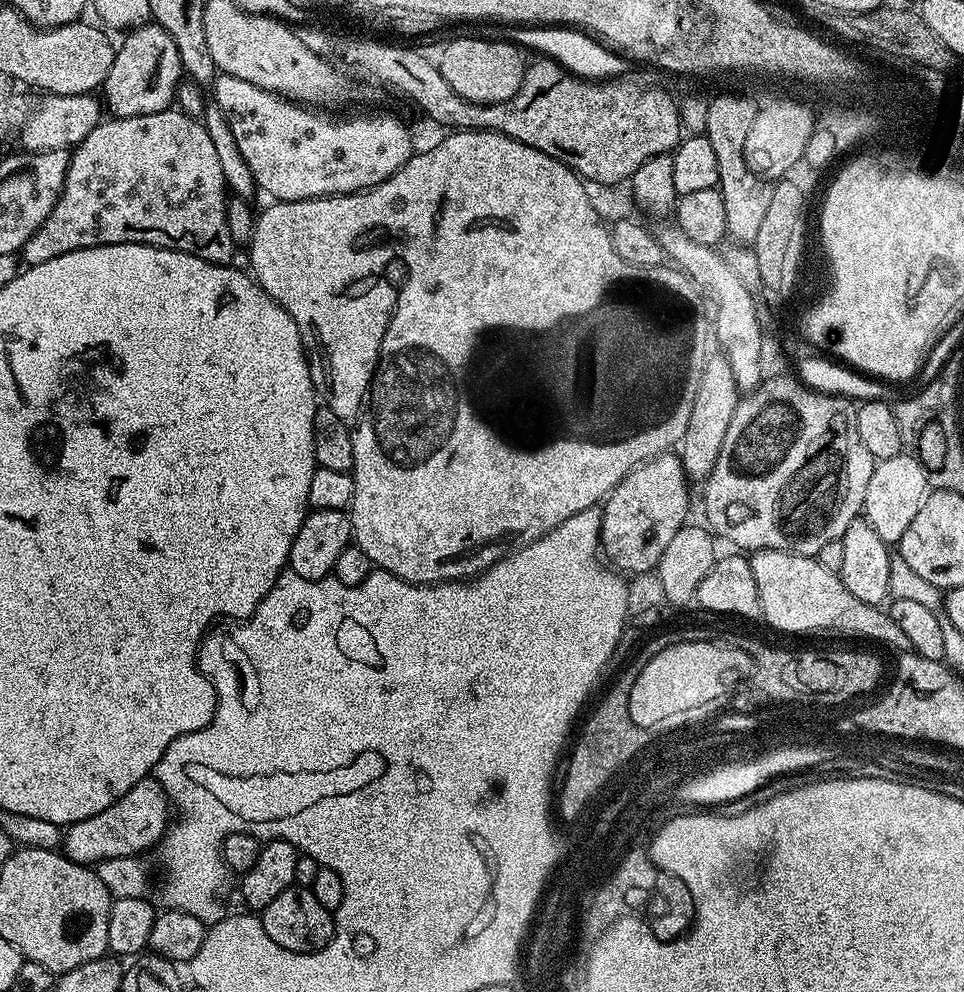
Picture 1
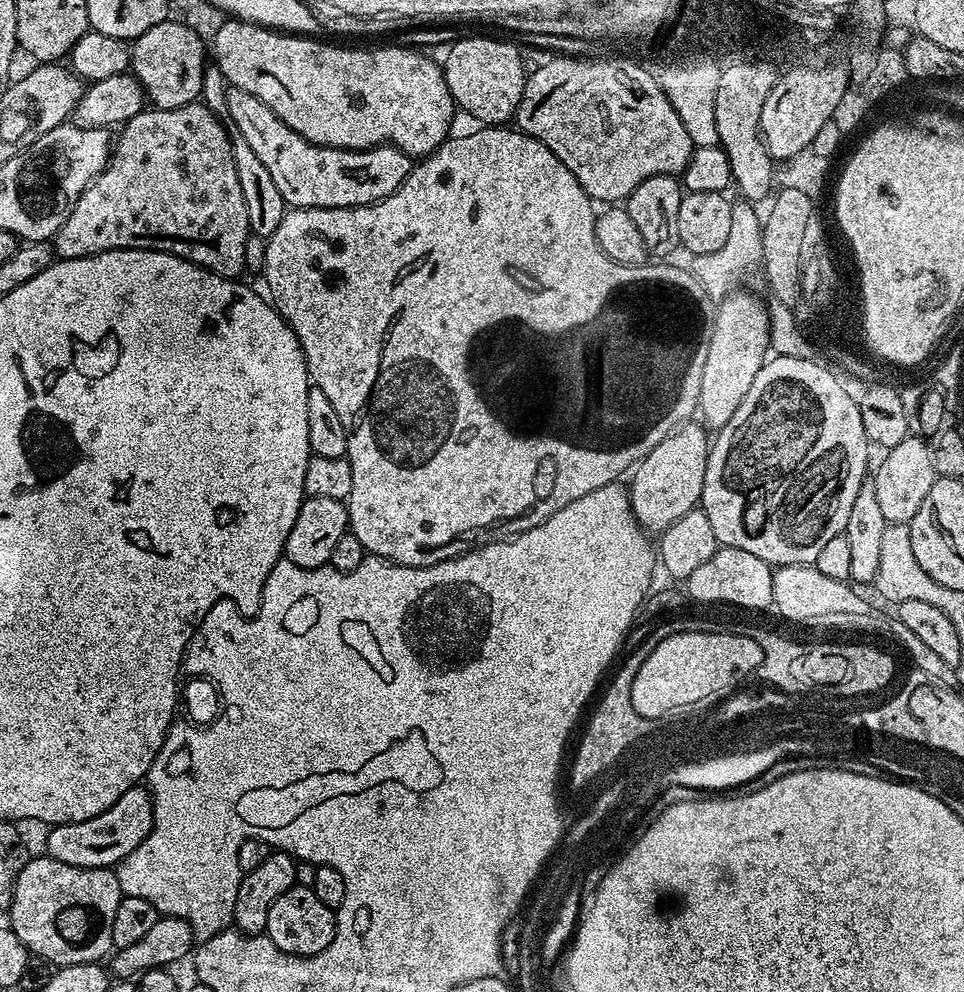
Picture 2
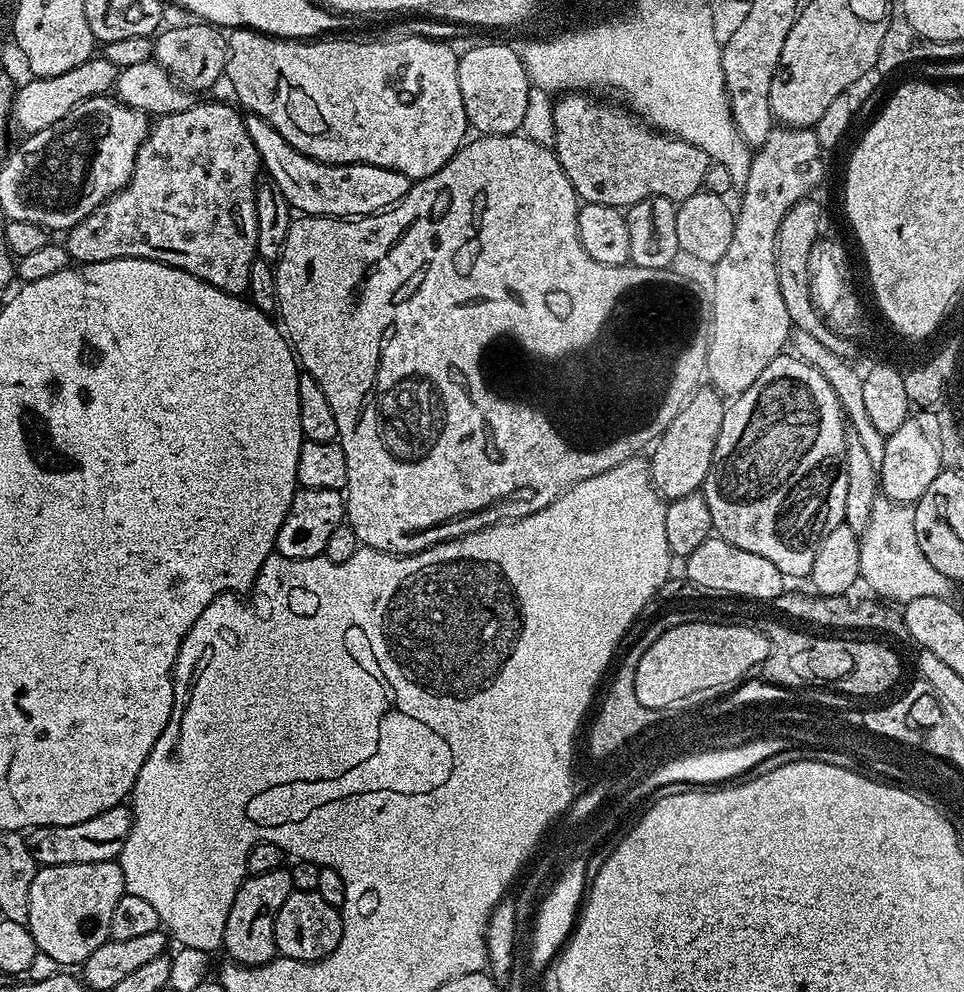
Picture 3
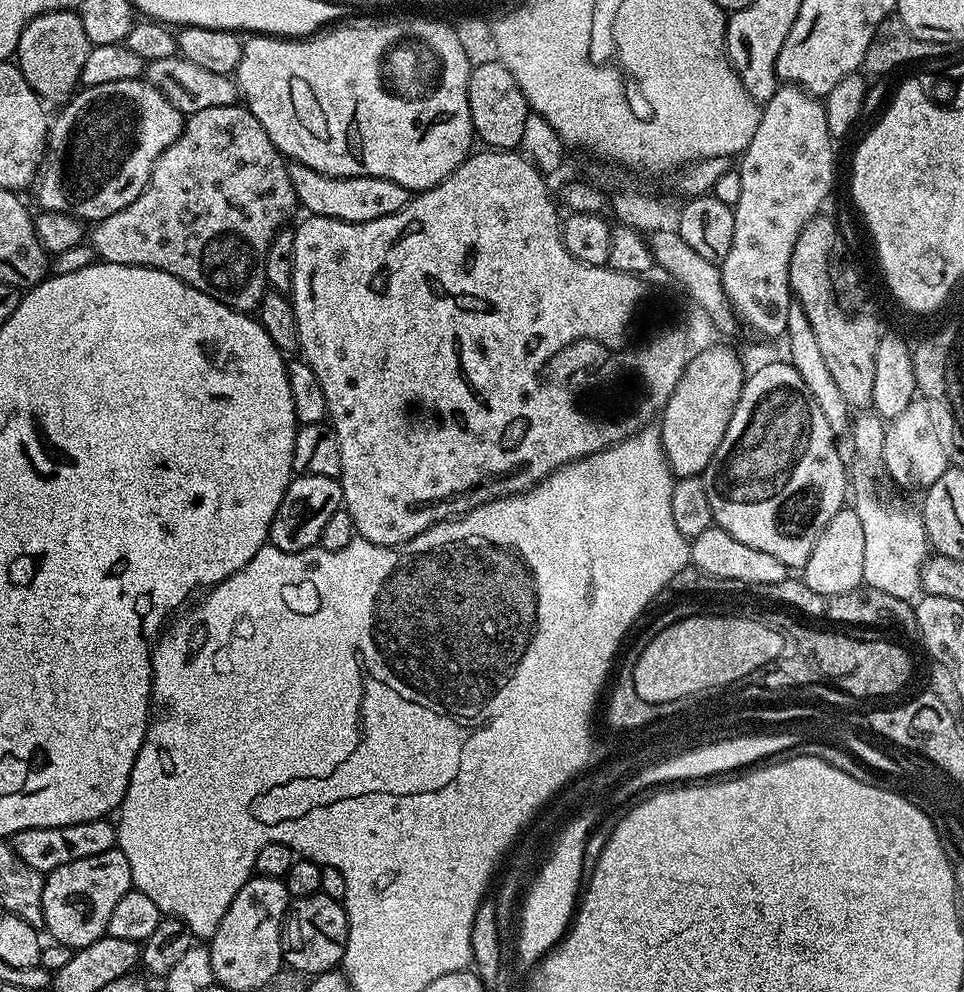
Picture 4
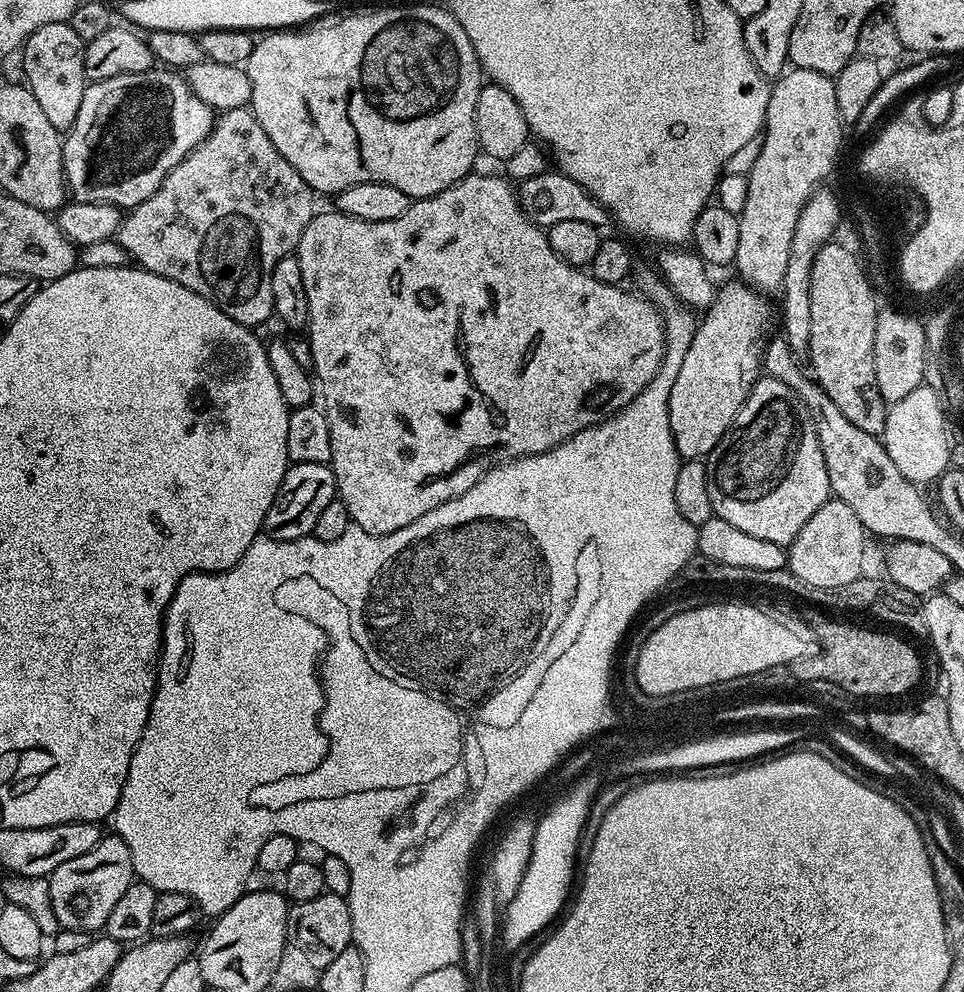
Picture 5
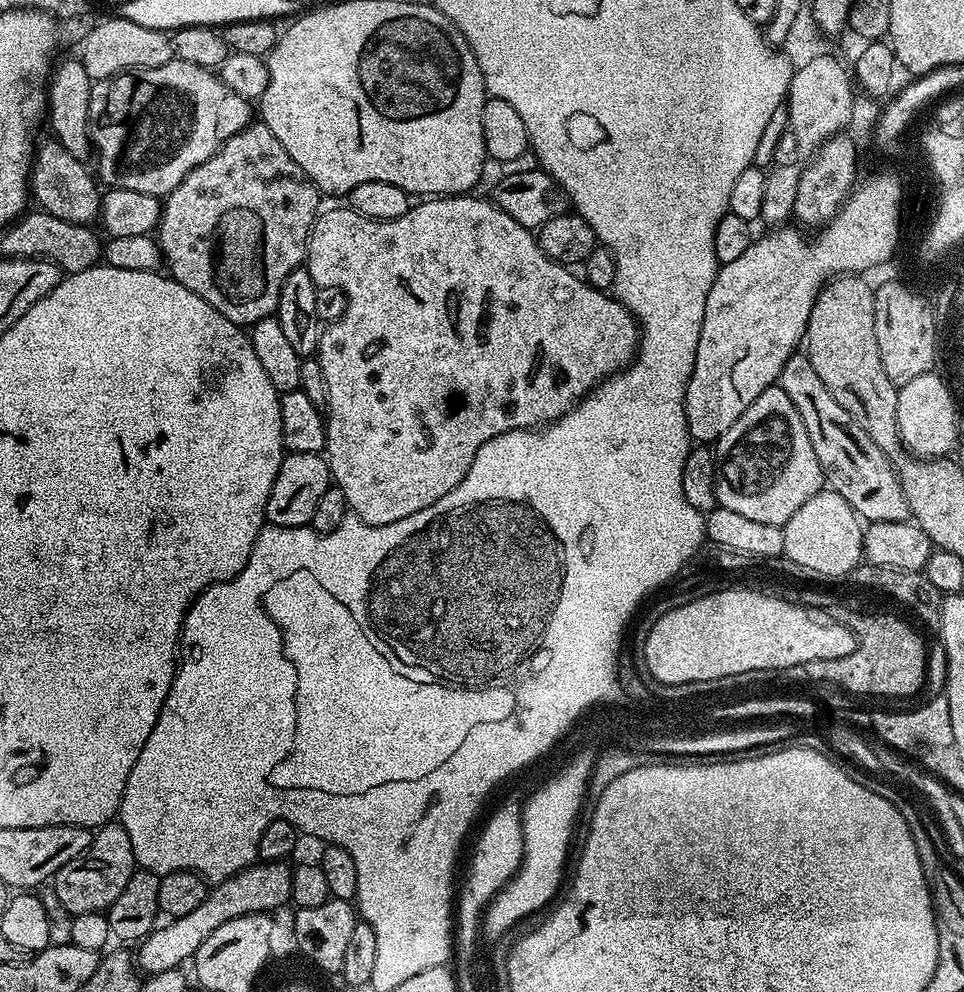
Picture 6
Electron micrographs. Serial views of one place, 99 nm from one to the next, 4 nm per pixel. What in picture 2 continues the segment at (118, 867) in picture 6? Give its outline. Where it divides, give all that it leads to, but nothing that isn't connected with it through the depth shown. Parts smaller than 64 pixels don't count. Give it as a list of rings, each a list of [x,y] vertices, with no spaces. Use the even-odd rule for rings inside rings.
[[[47,854],[39,855],[33,855],[24,863],[12,887],[12,903],[6,912],[12,919],[12,932],[18,934],[32,956],[40,956],[55,967],[103,961],[113,951],[111,935],[121,899],[119,875],[112,868],[75,868]]]

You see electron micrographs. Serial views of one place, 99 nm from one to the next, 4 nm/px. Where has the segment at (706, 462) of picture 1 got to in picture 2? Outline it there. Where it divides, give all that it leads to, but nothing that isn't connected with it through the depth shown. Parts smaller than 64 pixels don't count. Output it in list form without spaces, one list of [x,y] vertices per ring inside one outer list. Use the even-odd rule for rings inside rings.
[[[729,292],[715,309],[714,323],[708,332],[706,362],[700,364],[696,412],[699,423],[705,429],[719,430],[726,426],[726,422],[730,422],[730,418],[734,418],[734,410],[742,406],[742,398],[746,398],[746,390],[750,390],[754,383],[754,378],[766,359],[764,351],[768,352],[769,348],[768,310],[765,301],[760,301],[748,292]]]

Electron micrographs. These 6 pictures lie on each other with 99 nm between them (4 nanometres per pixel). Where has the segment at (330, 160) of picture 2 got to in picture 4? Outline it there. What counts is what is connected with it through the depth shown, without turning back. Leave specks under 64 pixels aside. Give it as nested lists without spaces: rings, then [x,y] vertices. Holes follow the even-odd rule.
[[[289,163],[288,173],[290,174],[290,186],[294,186],[294,194],[296,195],[296,203],[301,209],[305,208],[305,213],[314,216],[325,216],[326,218],[334,218],[335,220],[345,220],[351,224],[361,224],[362,222],[374,222],[378,218],[386,218],[390,214],[398,214],[407,206],[410,193],[407,188],[398,186],[398,182],[387,180],[386,178],[374,178],[373,176],[323,176],[318,170],[310,170],[310,166],[302,166],[301,164]]]

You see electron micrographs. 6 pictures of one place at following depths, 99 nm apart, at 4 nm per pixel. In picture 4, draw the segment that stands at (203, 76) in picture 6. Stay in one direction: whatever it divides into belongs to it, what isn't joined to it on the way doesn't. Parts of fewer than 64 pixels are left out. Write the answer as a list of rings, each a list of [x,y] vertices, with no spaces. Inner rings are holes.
[[[144,78],[123,80],[122,82],[106,82],[102,86],[94,86],[93,88],[81,87],[61,108],[64,109],[57,116],[54,116],[48,130],[48,147],[44,150],[42,174],[37,175],[34,181],[34,193],[36,192],[36,200],[40,203],[39,207],[43,211],[66,212],[75,216],[81,222],[89,222],[88,220],[99,222],[118,214],[118,210],[130,206],[130,202],[134,202],[134,198],[138,198],[138,194],[142,194],[142,190],[148,185],[152,167],[156,165],[158,157],[164,153],[166,146],[170,146],[170,142],[174,142],[180,137],[185,122],[185,117],[181,112],[154,85],[148,83],[147,79]]]

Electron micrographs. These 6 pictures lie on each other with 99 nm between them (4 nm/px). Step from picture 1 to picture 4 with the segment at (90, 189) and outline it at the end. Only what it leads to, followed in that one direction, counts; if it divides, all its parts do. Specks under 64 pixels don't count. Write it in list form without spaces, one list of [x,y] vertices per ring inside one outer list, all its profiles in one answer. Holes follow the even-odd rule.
[[[235,103],[230,106],[210,106],[210,110],[193,112],[185,119],[180,137],[174,142],[170,142],[170,146],[166,146],[164,153],[156,160],[156,165],[152,167],[152,173],[148,179],[148,185],[142,190],[142,194],[138,194],[138,198],[134,198],[134,202],[130,202],[130,206],[118,210],[118,214],[99,221],[93,227],[96,228],[93,232],[91,229],[91,246],[101,261],[110,264],[133,264],[143,268],[157,268],[166,274],[174,274],[174,278],[194,286],[194,290],[210,294],[218,302],[230,306],[236,312],[255,313],[269,287],[264,259],[270,250],[270,242],[278,229],[289,223],[288,219],[291,218],[292,211],[297,211],[298,208],[294,186],[290,186],[288,166],[289,161],[276,149],[274,142],[270,142],[270,134],[266,134],[266,130],[262,130],[262,122],[258,122],[258,118],[254,118],[254,114],[249,112],[247,107]]]

